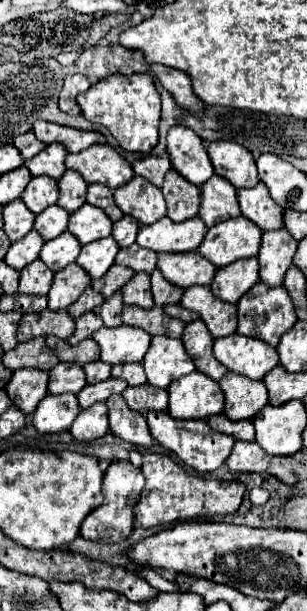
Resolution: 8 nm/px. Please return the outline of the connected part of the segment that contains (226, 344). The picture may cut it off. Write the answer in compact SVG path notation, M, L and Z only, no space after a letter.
M236 332L218 338L214 342L214 354L228 370L244 374L250 380L262 380L268 370L278 364L276 348L258 338L248 338Z

